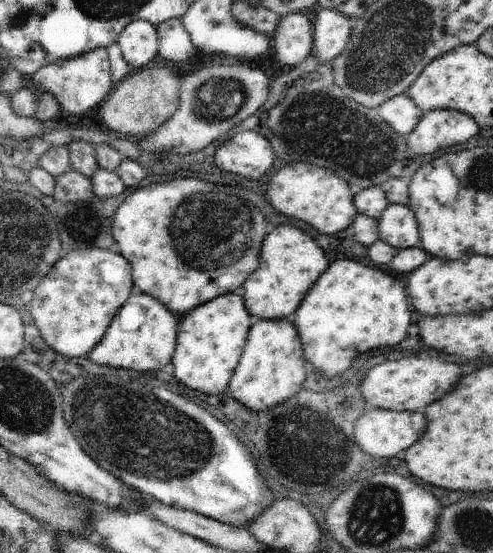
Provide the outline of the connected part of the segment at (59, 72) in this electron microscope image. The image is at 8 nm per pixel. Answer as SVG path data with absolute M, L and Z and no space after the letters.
M94 48L70 59L53 61L36 71L32 79L58 100L62 110L80 115L100 104L110 91L112 81L107 48Z

